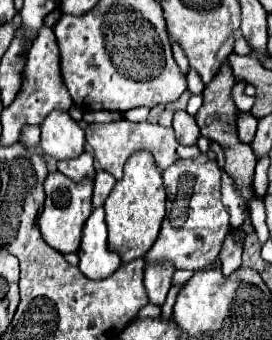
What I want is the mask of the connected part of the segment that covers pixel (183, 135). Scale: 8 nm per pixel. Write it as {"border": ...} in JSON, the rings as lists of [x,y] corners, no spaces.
{"border":[[[185,110],[175,112],[173,118],[173,130],[177,136],[177,142],[183,146],[193,146],[199,140],[199,128],[195,124],[195,118],[189,116]]]}

